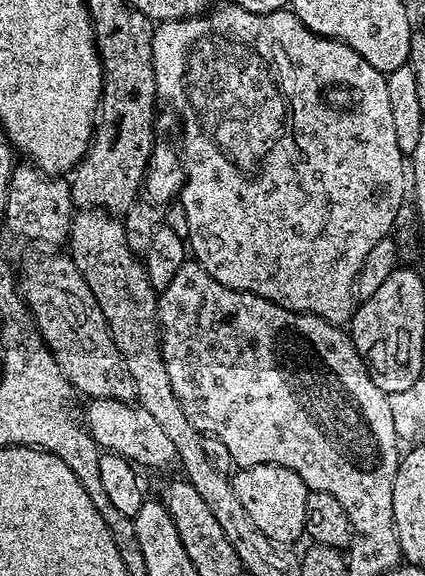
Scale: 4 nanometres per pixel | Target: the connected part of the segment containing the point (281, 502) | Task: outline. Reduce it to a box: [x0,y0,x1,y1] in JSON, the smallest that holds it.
[231,463,309,545]

